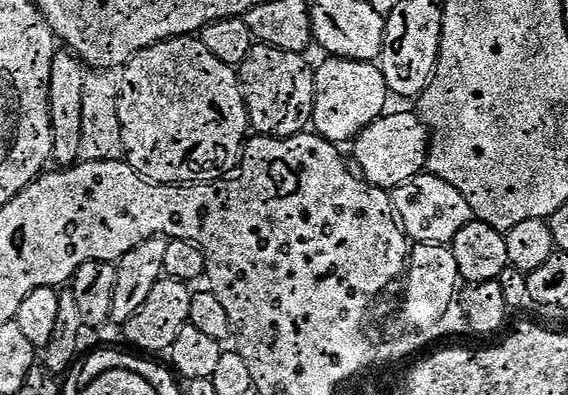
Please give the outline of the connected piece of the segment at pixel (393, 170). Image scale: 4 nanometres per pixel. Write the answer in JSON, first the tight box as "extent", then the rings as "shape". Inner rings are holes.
{"extent":[353,111,429,190],"shape":[[[414,111],[384,114],[359,133],[353,141],[354,163],[368,184],[394,190],[420,175],[427,166],[429,133],[426,124]]]}

